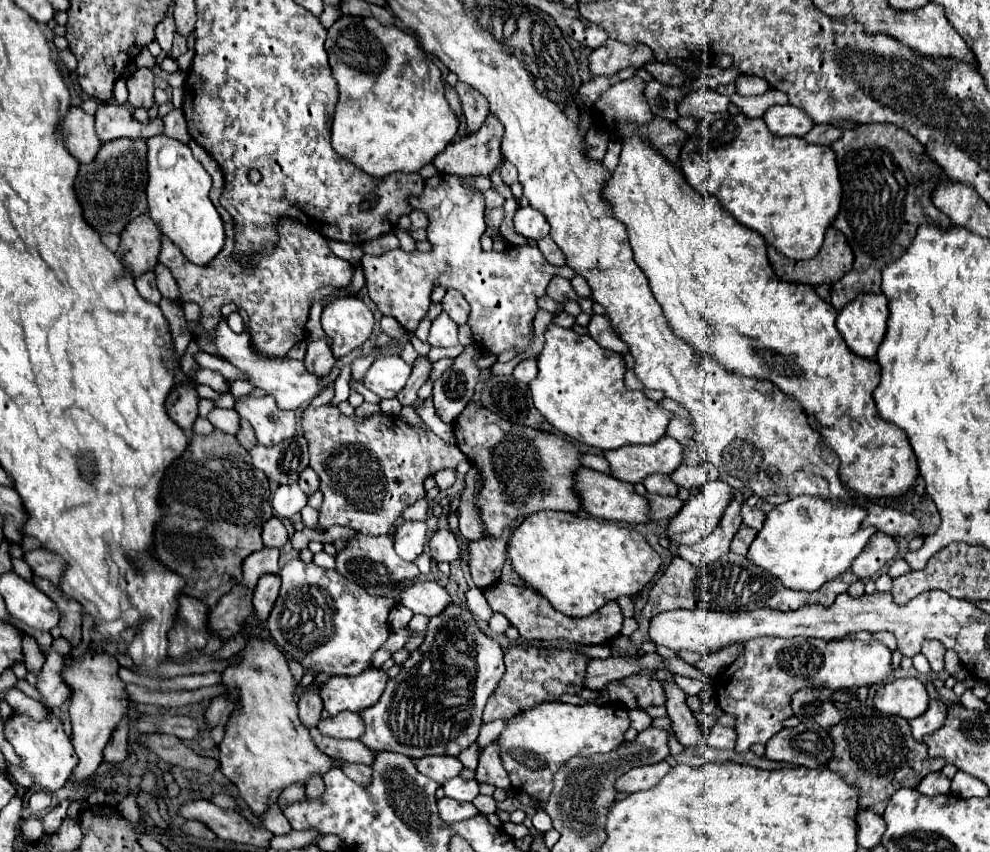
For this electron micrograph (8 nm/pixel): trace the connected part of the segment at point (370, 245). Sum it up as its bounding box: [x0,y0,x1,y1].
[362,233,400,255]

